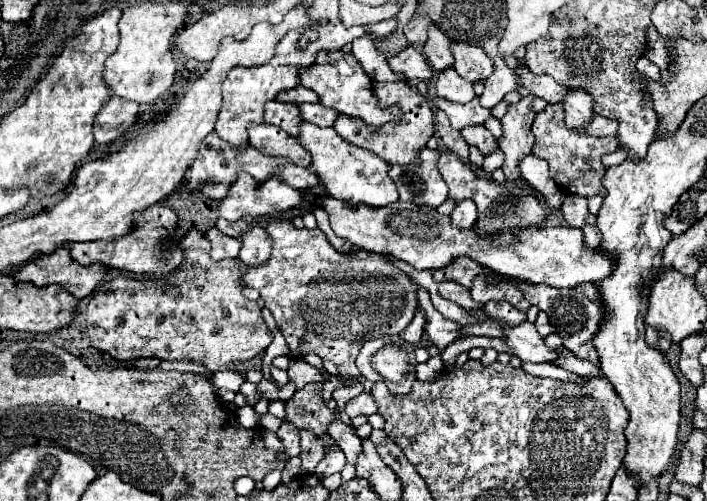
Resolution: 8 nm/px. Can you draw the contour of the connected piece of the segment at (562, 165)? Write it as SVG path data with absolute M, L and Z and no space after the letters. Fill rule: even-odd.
M547 104L545 110L537 112L533 122L533 134L535 134L535 146L533 154L539 158L545 158L549 162L549 170L553 180L561 186L565 192L577 192L585 198L593 194L605 194L605 188L601 184L601 178L605 174L605 166L601 158L605 154L617 152L621 148L619 140L613 138L591 138L585 134L579 134L575 130L569 130L563 120L563 110L559 110L559 104Z

